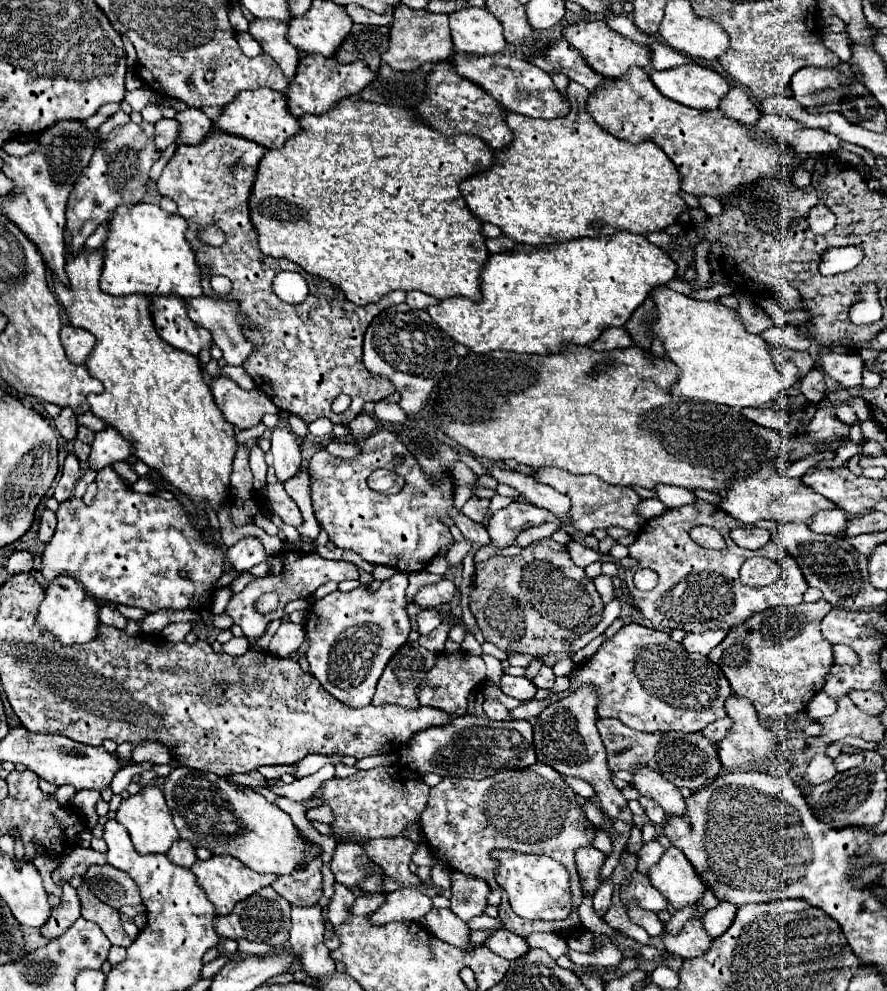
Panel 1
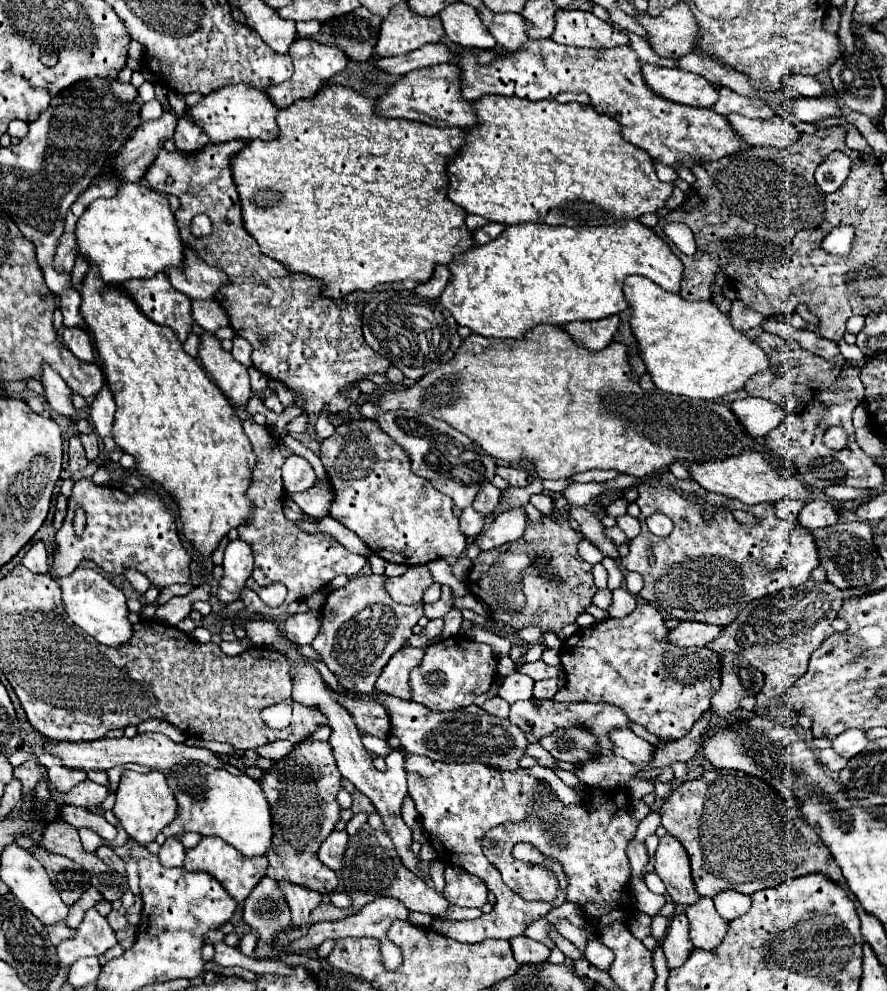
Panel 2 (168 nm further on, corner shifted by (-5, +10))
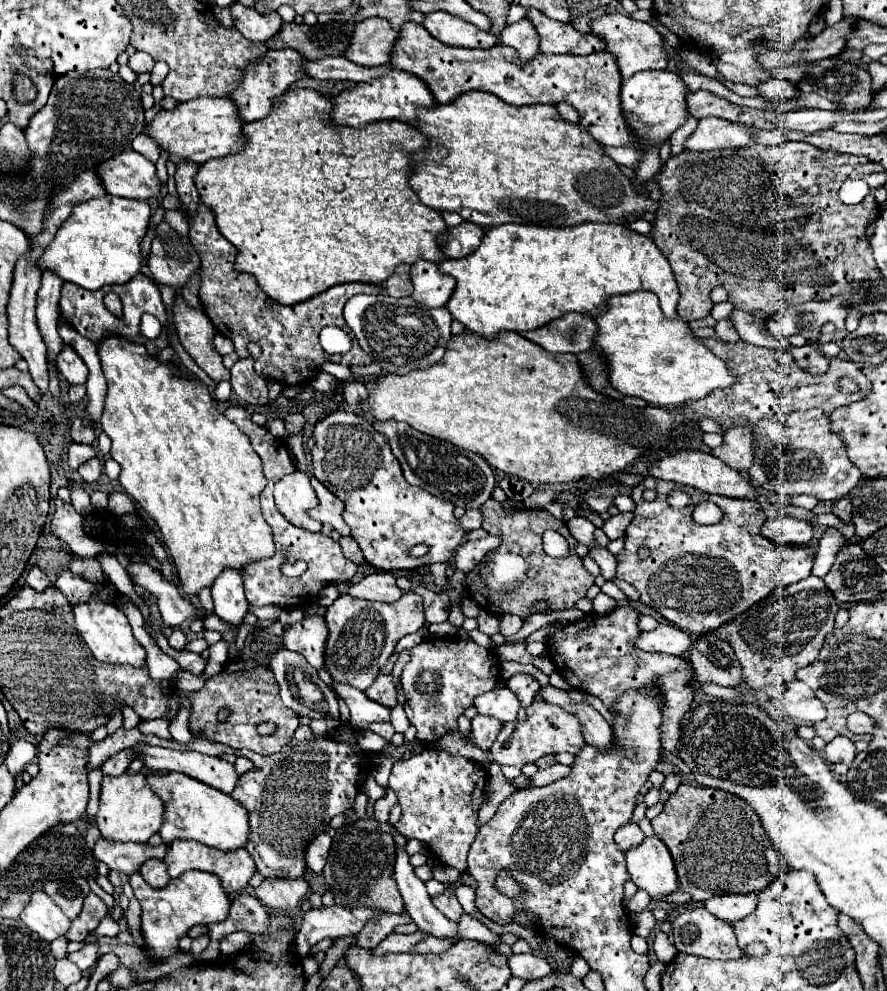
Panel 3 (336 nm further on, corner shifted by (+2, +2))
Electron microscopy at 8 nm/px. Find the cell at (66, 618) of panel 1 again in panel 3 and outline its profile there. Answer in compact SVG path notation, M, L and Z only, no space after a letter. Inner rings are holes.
M90 598L88 602L80 602L72 606L74 612L74 626L92 650L94 658L100 662L118 662L118 664L130 664L130 666L142 666L146 660L146 650L140 646L140 642L134 638L128 618L124 612L120 612L112 602L102 602L98 598Z

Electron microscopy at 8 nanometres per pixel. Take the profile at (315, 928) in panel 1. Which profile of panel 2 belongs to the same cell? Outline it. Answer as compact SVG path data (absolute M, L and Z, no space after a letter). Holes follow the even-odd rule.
M277 882L277 886L287 900L293 924L295 926L309 924L309 914L313 908L321 904L321 894L315 890L303 888L299 884L293 884L293 882Z

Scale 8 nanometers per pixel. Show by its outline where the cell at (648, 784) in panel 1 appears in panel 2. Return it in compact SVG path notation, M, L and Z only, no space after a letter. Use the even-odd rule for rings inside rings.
M629 728L611 730L611 742L613 742L613 754L627 758L633 764L647 764L655 750L649 742L635 736Z

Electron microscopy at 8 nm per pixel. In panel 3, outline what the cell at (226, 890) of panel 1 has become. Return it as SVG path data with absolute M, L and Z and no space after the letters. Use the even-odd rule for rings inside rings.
M172 842L168 844L168 854L164 856L164 862L168 866L168 874L170 878L178 878L182 876L186 870L202 870L202 872L210 872L214 876L220 878L222 888L228 896L244 892L250 878L256 874L256 866L254 866L254 858L246 852L246 850L236 850L232 854L224 854L220 850L212 850L210 846L204 846L200 842Z

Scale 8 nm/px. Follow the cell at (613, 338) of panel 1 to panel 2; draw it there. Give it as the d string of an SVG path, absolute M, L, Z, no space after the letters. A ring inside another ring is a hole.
M607 316L595 322L569 322L567 326L563 326L563 330L567 330L567 334L571 334L577 344L591 350L603 350L613 340L617 326L619 316Z

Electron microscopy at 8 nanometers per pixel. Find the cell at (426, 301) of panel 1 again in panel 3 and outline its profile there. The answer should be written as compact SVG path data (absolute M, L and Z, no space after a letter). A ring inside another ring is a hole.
M420 260L412 266L412 282L414 282L414 292L412 298L418 304L424 304L428 308L436 308L436 306L444 306L448 302L448 298L452 296L454 290L454 280L452 276L440 274L438 266L426 260Z

